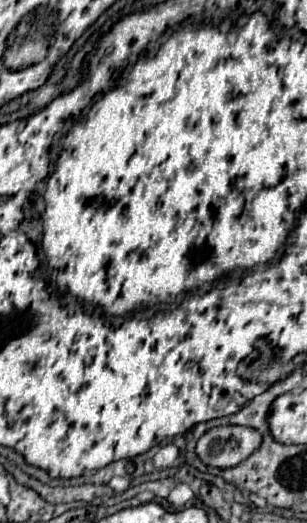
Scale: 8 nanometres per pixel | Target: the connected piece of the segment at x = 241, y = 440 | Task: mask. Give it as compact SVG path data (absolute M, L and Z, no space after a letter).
M218 426L208 430L196 446L198 458L206 466L232 468L246 460L254 450L258 450L262 436L254 428L246 426Z

